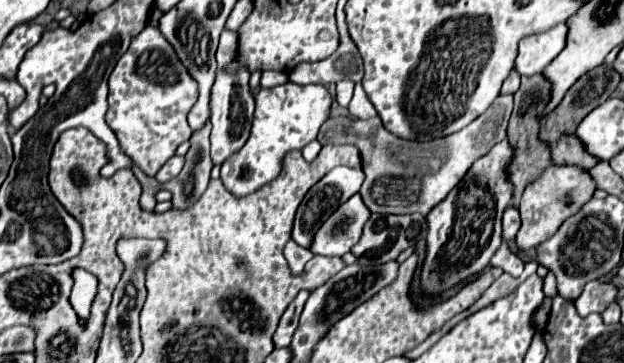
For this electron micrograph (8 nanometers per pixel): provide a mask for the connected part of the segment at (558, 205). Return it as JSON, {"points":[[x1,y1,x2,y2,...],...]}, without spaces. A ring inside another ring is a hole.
{"points":[[552,163,546,167,546,171,526,187,522,201,520,201,520,217,522,227,516,235,516,245,520,251,532,251,546,239,550,239,558,227,580,211,584,203,592,197,596,185,590,179,586,171,578,171,578,167,554,167]]}

